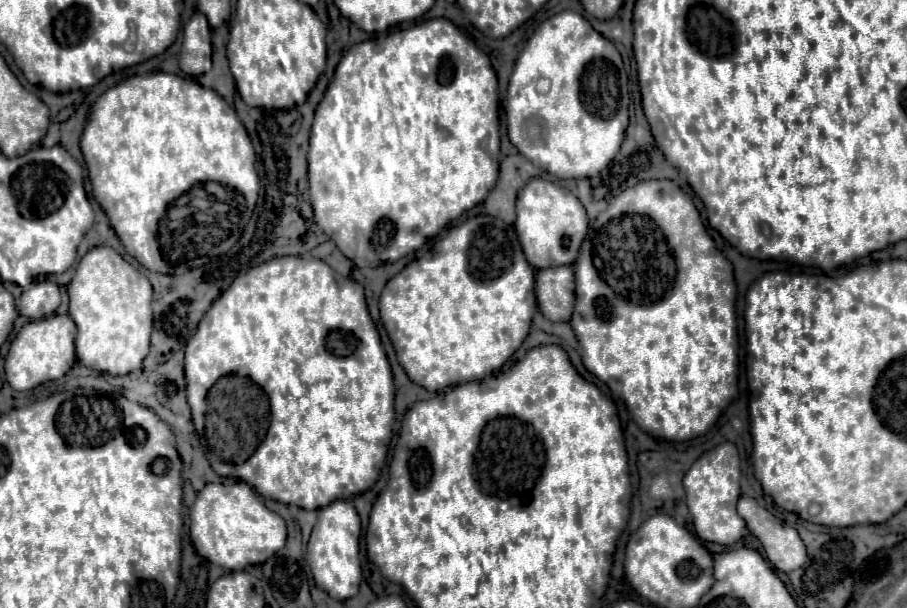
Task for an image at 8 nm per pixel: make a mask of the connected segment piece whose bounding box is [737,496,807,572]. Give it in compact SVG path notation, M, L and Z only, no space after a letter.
M739 498L737 512L747 522L747 528L763 544L767 560L775 566L775 570L791 572L803 566L807 560L807 550L795 528L783 524L779 518L761 508L753 498Z

